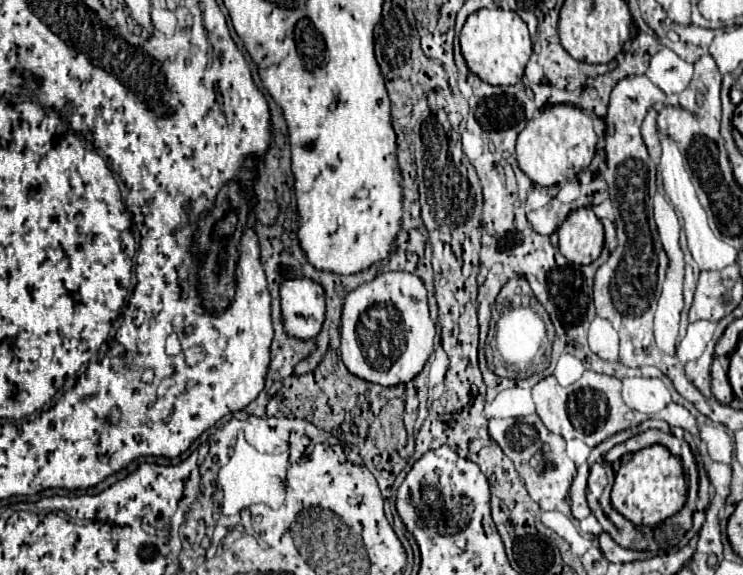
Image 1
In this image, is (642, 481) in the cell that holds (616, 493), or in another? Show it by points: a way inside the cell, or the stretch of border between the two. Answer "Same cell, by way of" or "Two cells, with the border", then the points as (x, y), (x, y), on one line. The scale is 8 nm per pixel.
Same cell, by way of (629, 478)

